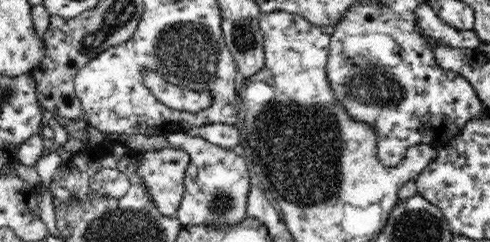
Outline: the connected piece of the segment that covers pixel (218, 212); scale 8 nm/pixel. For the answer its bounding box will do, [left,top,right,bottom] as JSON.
[167,132,252,226]

